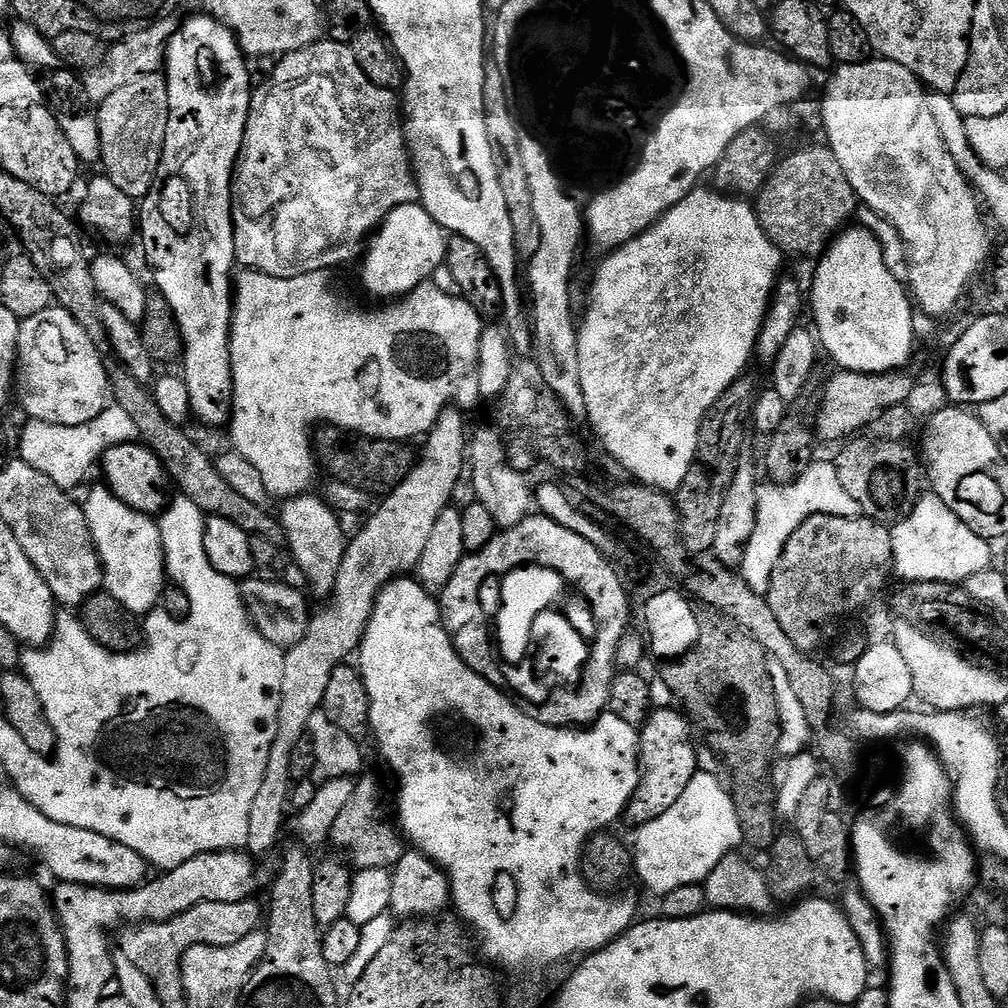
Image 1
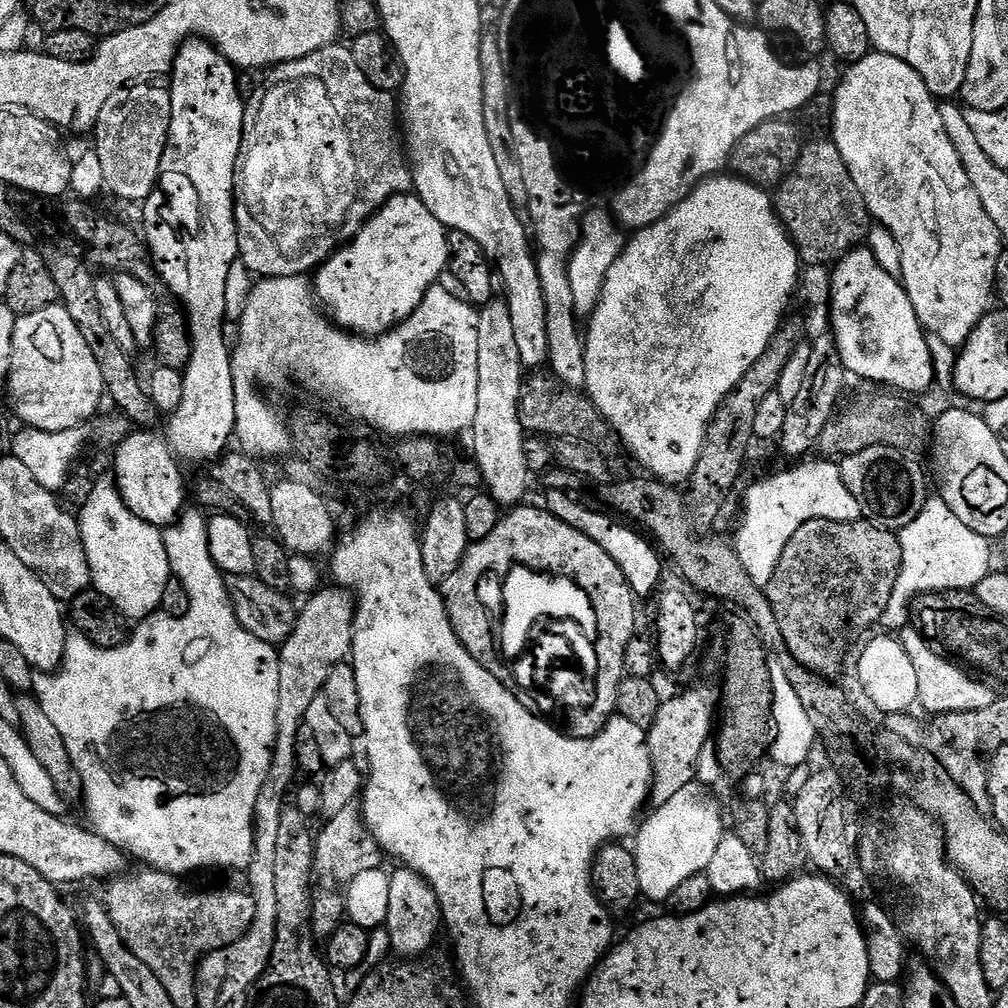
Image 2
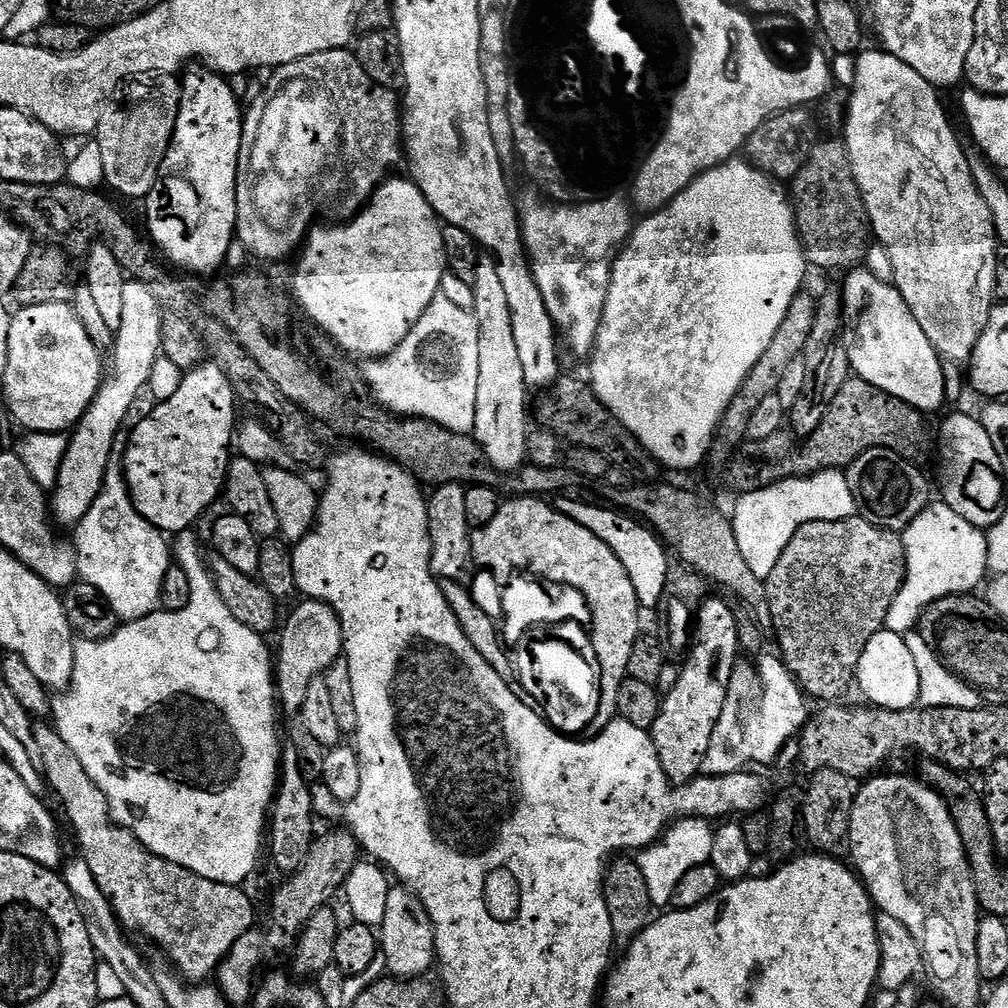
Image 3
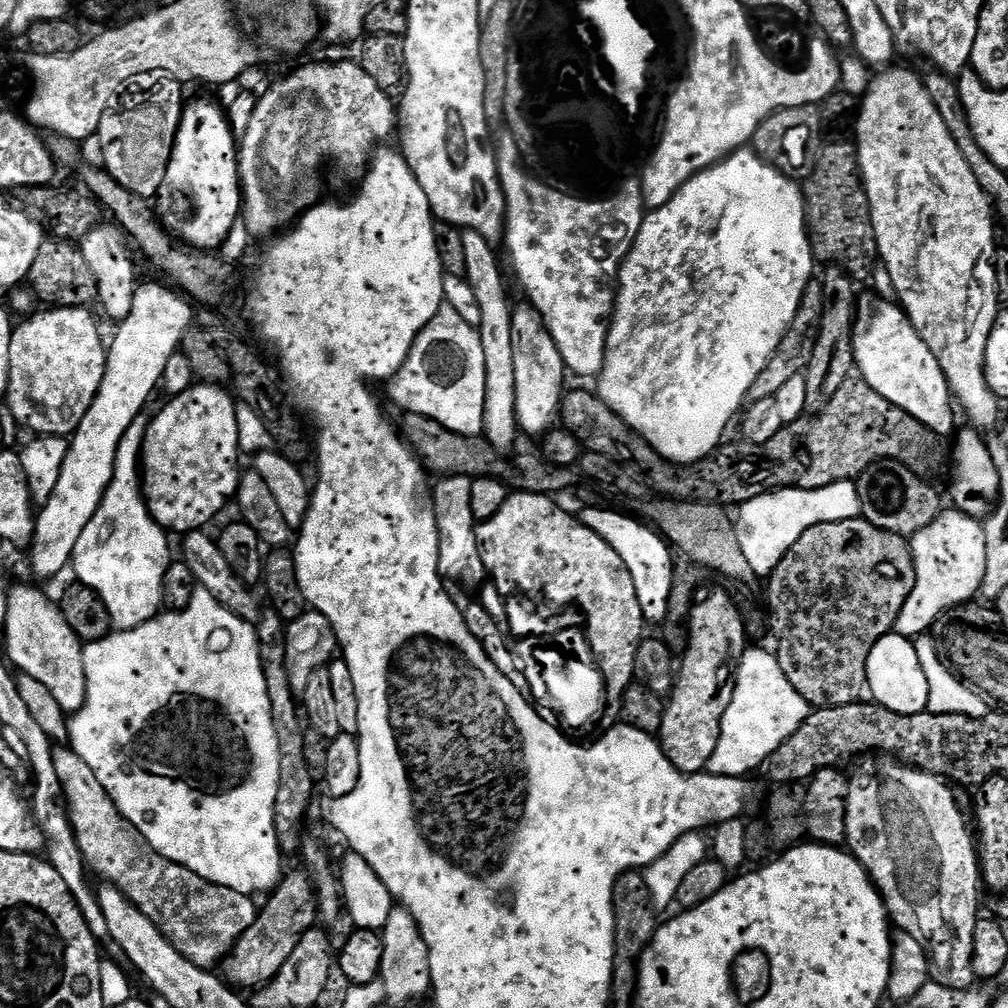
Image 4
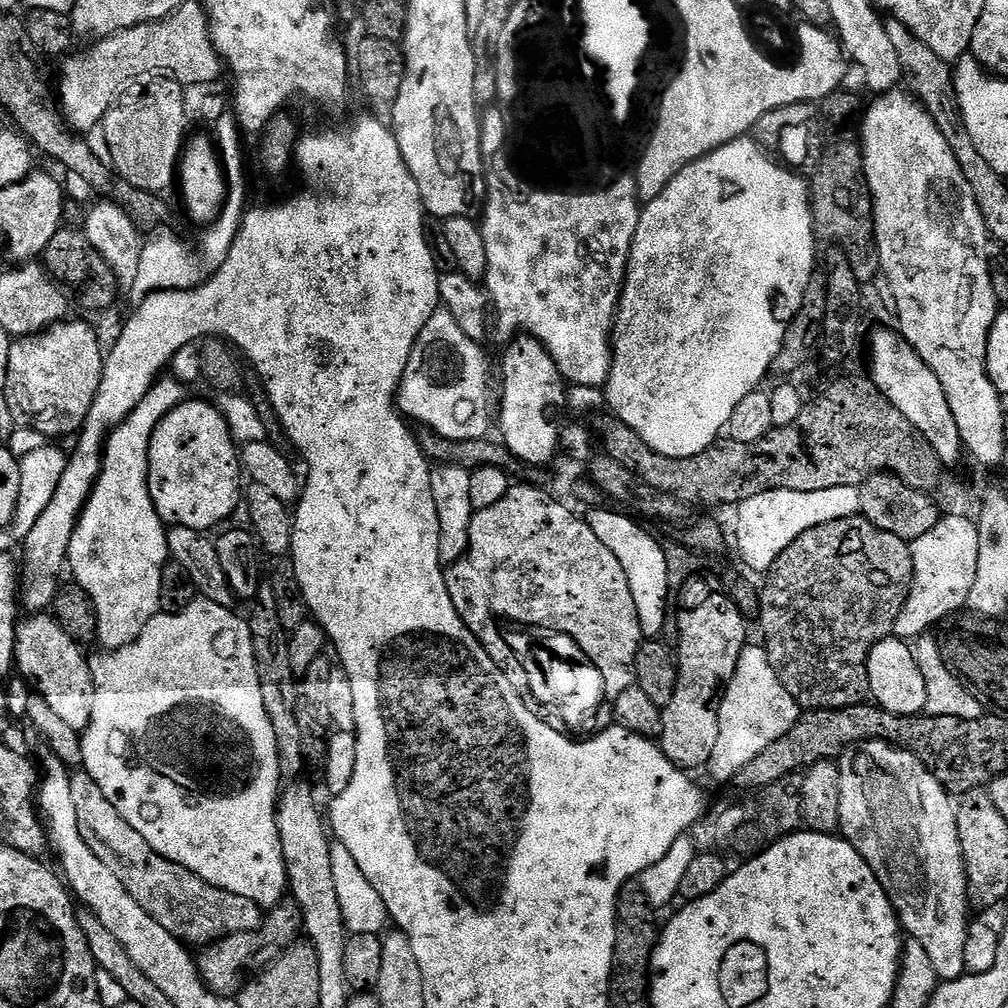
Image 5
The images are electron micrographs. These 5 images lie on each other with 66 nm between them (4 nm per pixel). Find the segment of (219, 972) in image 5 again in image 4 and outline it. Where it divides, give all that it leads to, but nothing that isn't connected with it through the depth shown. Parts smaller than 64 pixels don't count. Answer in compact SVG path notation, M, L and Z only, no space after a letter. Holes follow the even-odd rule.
M303 871L283 877L272 889L268 900L257 911L254 926L236 940L232 951L222 961L222 976L233 989L259 990L276 977L278 970L286 966L286 958L294 954L294 946L317 923L316 893L309 877Z

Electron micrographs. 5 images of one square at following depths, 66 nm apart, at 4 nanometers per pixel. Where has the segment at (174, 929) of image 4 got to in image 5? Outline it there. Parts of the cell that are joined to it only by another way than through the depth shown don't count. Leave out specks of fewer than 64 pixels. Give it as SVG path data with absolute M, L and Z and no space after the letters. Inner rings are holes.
M76 770L71 773L70 794L74 797L74 810L78 810L78 826L82 830L82 838L118 874L118 882L130 890L134 902L163 926L170 930L170 934L176 940L185 945L200 944L207 946L216 940L226 938L230 934L239 932L253 932L262 923L262 909L250 898L242 898L238 894L230 894L221 888L215 888L207 884L202 878L198 878L190 870L170 862L162 854L158 854L114 810L114 806L102 794L98 782L90 778L90 774L83 770Z

